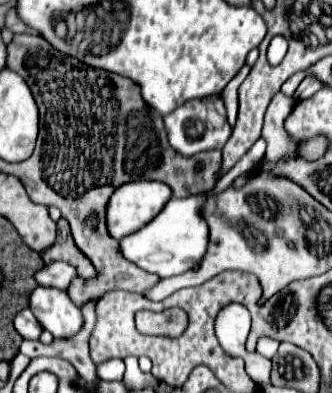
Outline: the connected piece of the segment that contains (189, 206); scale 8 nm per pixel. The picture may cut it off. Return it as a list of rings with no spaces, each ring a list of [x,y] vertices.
[[[232,168],[228,174],[224,174],[216,188],[212,192],[206,194],[196,194],[196,196],[188,196],[188,198],[170,198],[164,206],[164,210],[160,210],[160,214],[150,220],[144,228],[140,228],[134,234],[128,234],[120,240],[120,254],[126,260],[132,260],[138,268],[158,274],[160,278],[168,278],[168,276],[176,276],[180,272],[186,272],[188,268],[192,268],[194,264],[198,264],[198,260],[202,260],[204,250],[208,246],[208,228],[204,224],[204,218],[200,216],[200,206],[204,204],[204,200],[210,194],[222,192],[224,188],[232,186],[232,182],[242,176],[242,172],[238,168]]]

